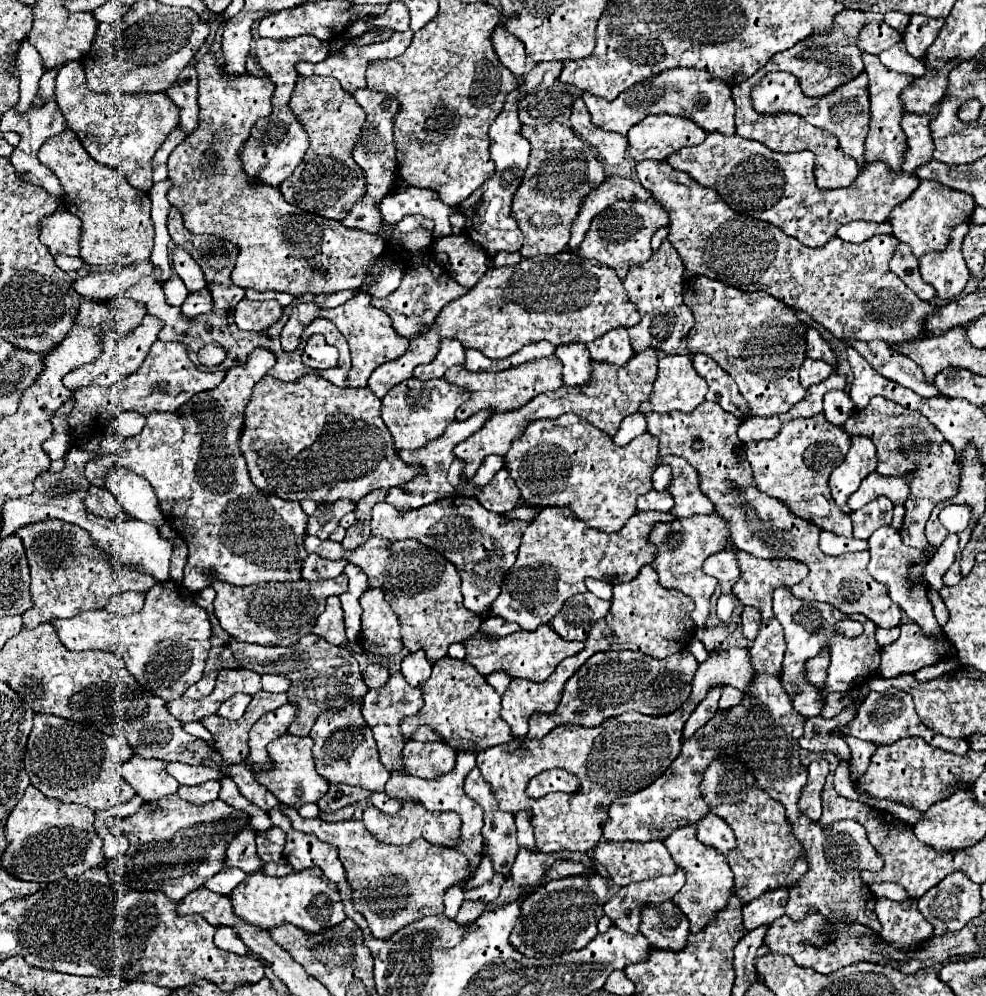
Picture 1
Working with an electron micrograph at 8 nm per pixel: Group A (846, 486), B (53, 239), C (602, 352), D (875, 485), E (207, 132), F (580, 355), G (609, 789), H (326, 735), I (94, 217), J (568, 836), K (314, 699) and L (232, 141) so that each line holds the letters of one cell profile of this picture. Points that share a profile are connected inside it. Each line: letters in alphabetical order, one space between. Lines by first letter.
A
B
C
D
E L
F
G J
H
I
K

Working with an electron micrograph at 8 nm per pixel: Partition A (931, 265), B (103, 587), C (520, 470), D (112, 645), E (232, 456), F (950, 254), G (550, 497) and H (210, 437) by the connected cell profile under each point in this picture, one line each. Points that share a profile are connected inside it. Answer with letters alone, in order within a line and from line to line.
A F
B
C G
D
E H

